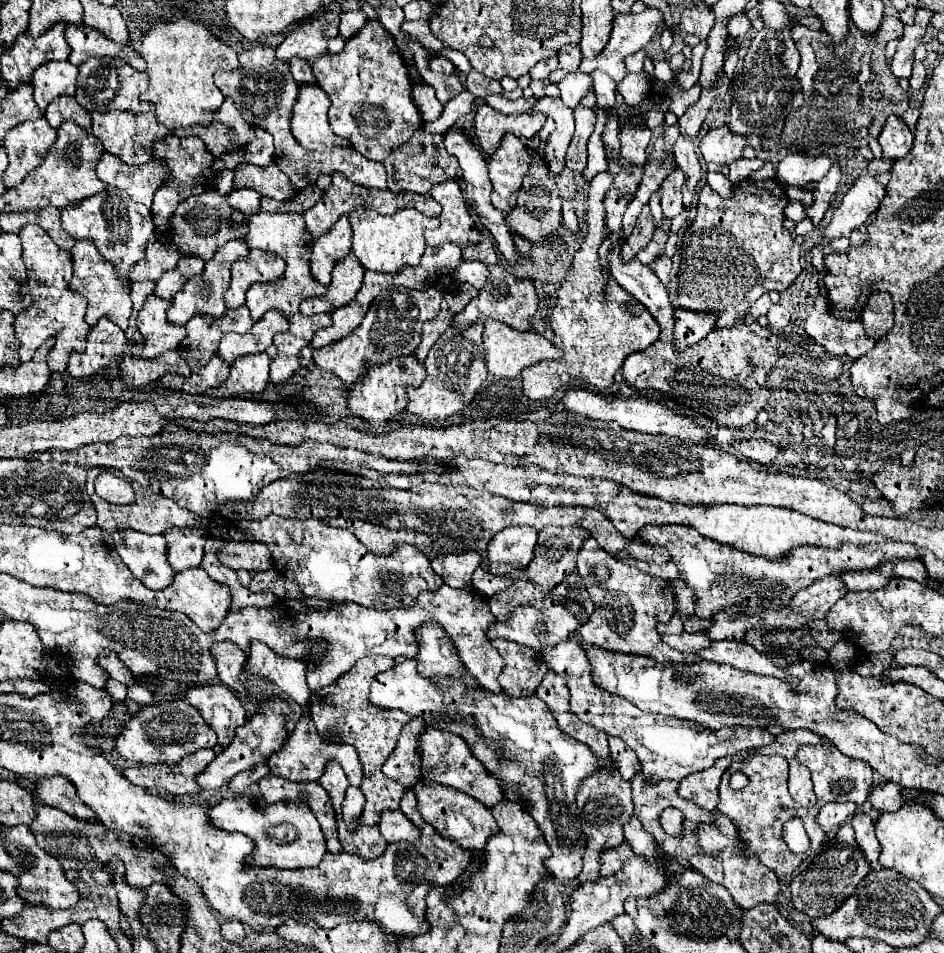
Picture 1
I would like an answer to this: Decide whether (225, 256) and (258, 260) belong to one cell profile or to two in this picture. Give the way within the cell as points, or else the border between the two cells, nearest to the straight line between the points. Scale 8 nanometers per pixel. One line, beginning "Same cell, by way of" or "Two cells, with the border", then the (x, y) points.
Two cells, with the border (227, 310), (224, 293), (230, 286), (232, 265), (238, 259), (247, 257), (250, 254), (251, 248)

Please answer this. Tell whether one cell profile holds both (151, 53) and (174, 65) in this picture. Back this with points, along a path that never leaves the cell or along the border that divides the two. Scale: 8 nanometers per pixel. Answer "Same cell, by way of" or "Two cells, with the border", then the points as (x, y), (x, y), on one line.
Same cell, by way of (162, 55)

